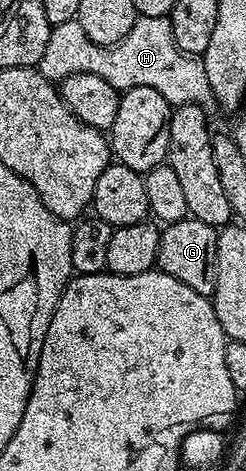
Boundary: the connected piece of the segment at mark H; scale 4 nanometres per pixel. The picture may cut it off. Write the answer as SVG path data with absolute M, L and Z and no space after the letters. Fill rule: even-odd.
M140 16L133 30L129 30L129 34L116 44L93 42L89 34L81 30L81 22L77 18L61 22L52 27L49 46L45 46L45 54L41 54L37 71L52 82L62 82L77 74L97 74L97 78L105 78L109 86L120 90L149 86L173 106L207 106L213 100L202 59L188 56L176 46L171 21L166 16Z

